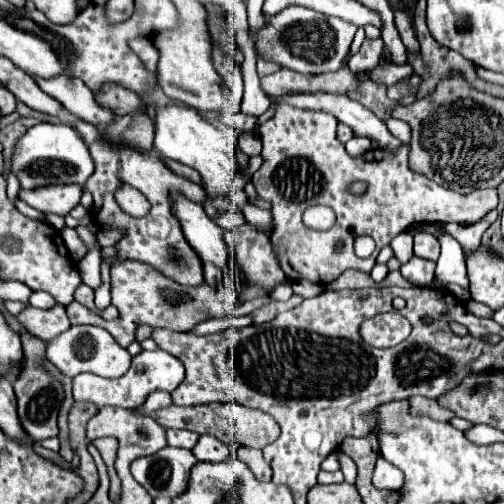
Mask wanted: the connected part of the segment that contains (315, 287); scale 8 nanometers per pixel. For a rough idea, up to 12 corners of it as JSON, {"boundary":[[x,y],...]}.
{"boundary":[[293,282],[301,298],[319,296],[325,288],[313,282]]}

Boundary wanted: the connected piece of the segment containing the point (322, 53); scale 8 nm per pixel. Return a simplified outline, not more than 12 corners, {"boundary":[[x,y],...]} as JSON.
{"boundary":[[287,6],[249,32],[257,56],[313,76],[343,66],[357,26]]}

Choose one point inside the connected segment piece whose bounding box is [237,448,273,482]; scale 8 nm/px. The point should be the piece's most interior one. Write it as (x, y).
(262, 470)

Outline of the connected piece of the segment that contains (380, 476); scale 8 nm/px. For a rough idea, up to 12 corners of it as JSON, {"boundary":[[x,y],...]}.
{"boundary":[[379,456],[373,484],[397,490],[403,486],[403,472]]}

